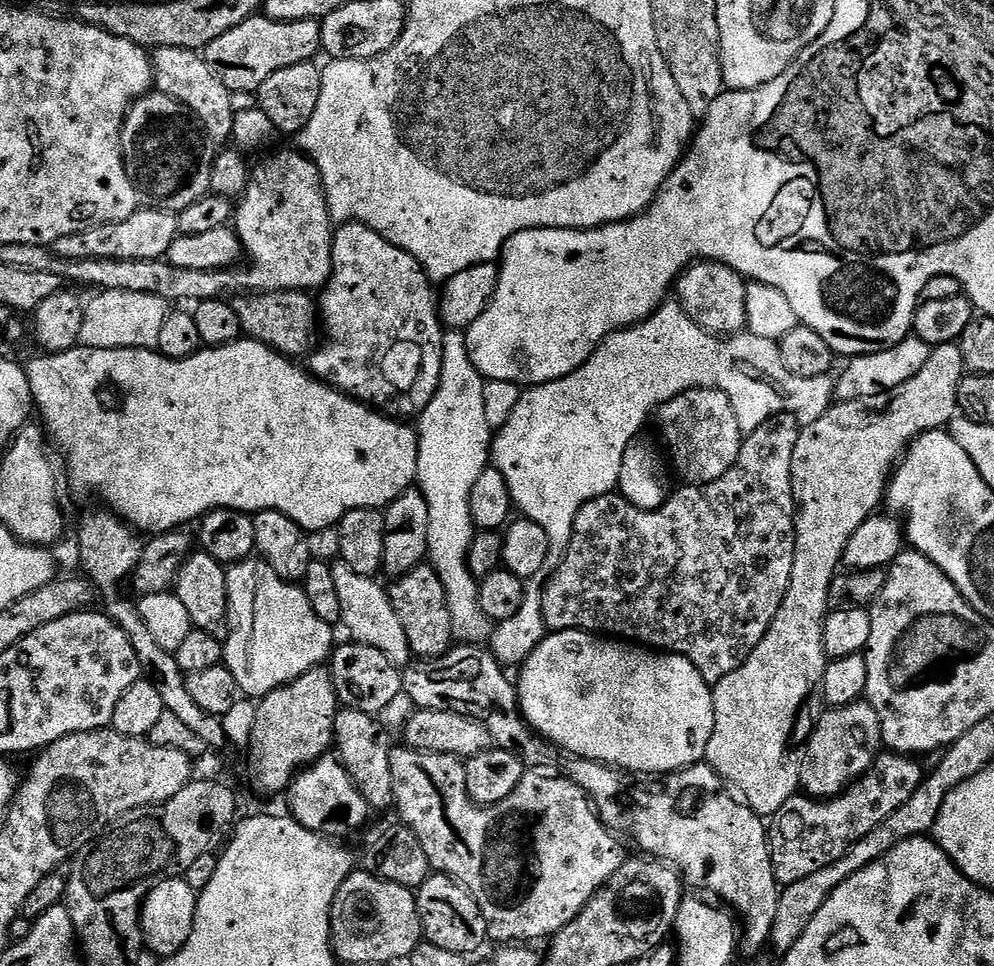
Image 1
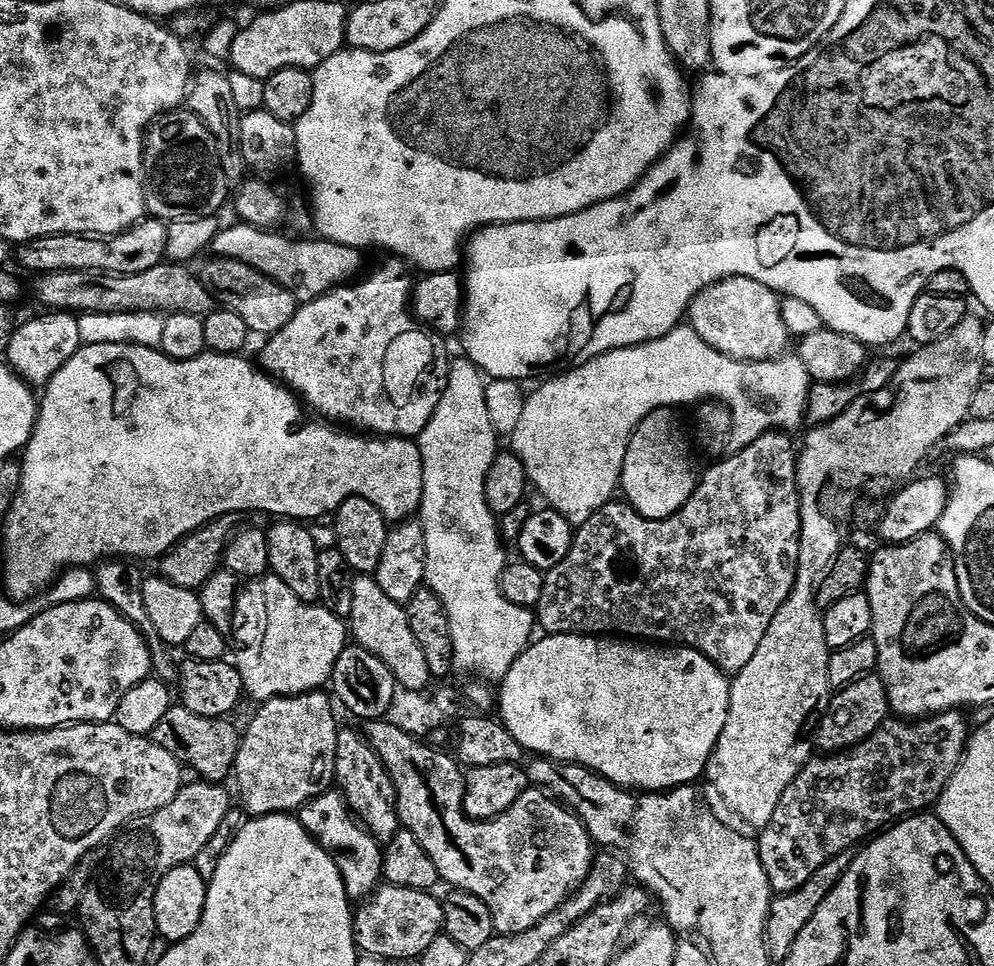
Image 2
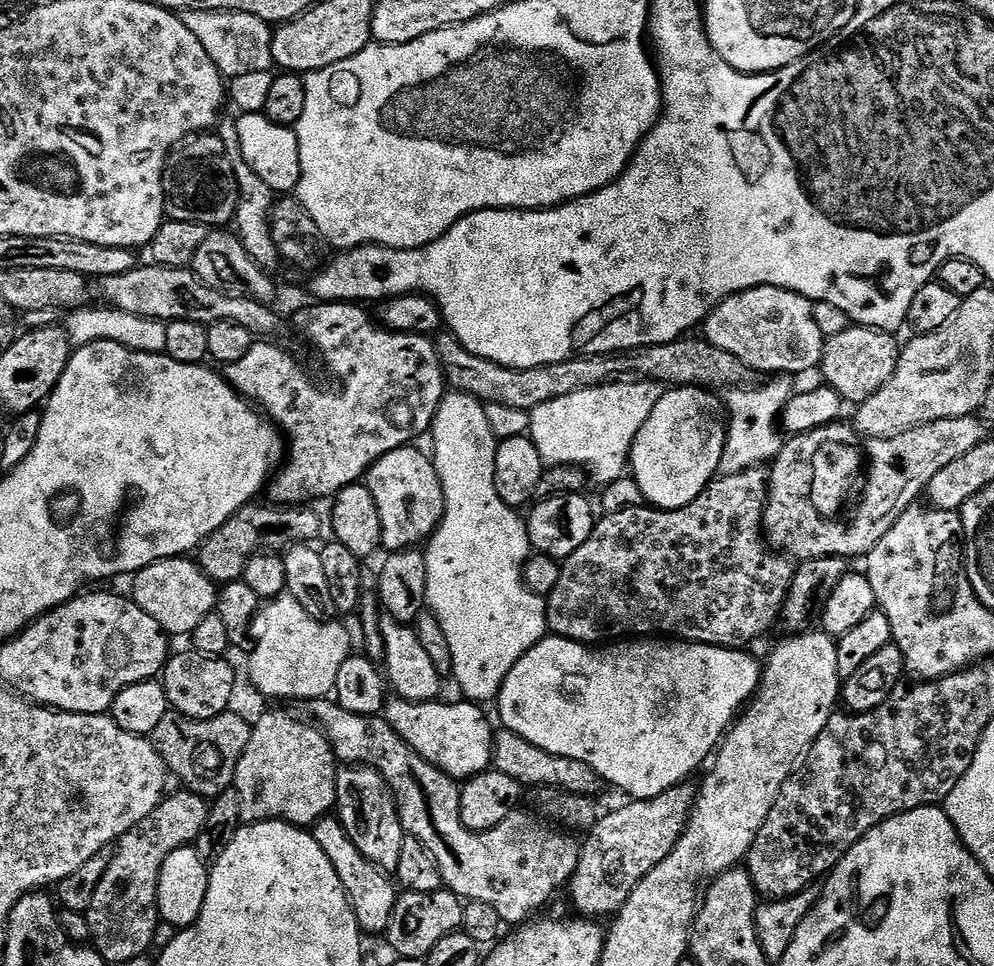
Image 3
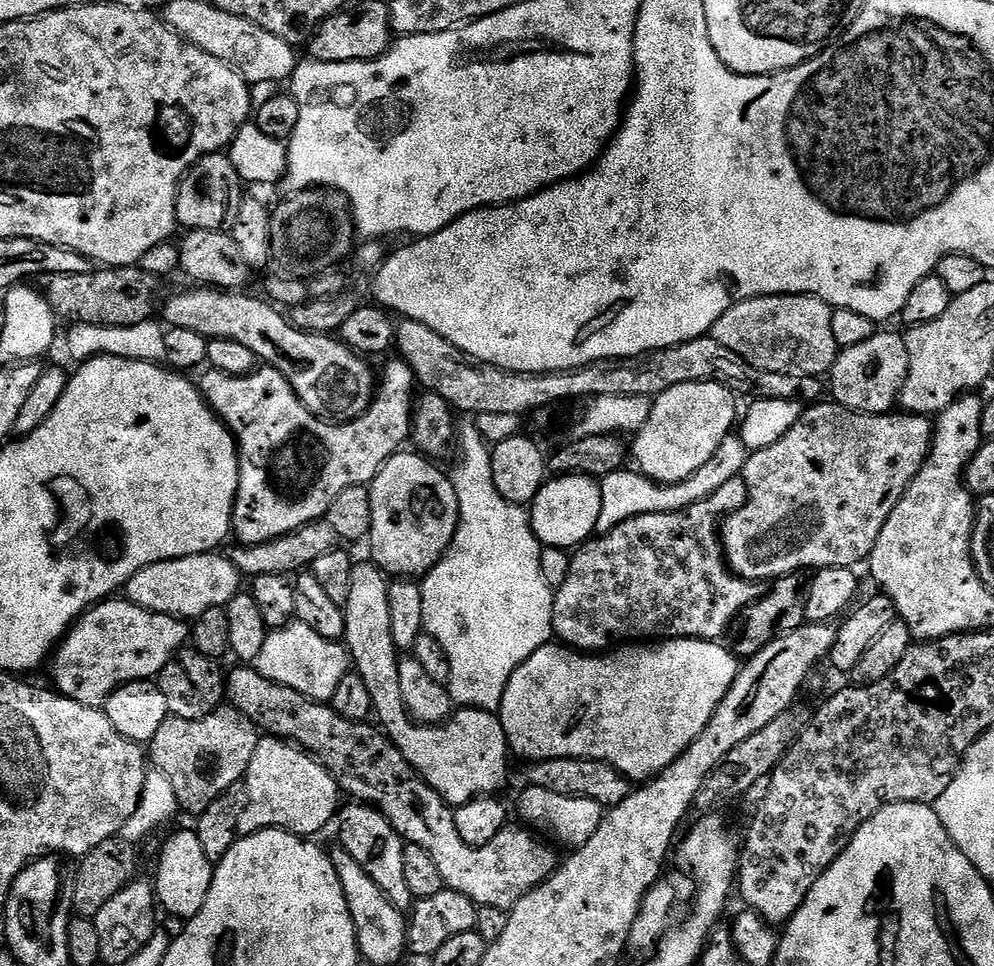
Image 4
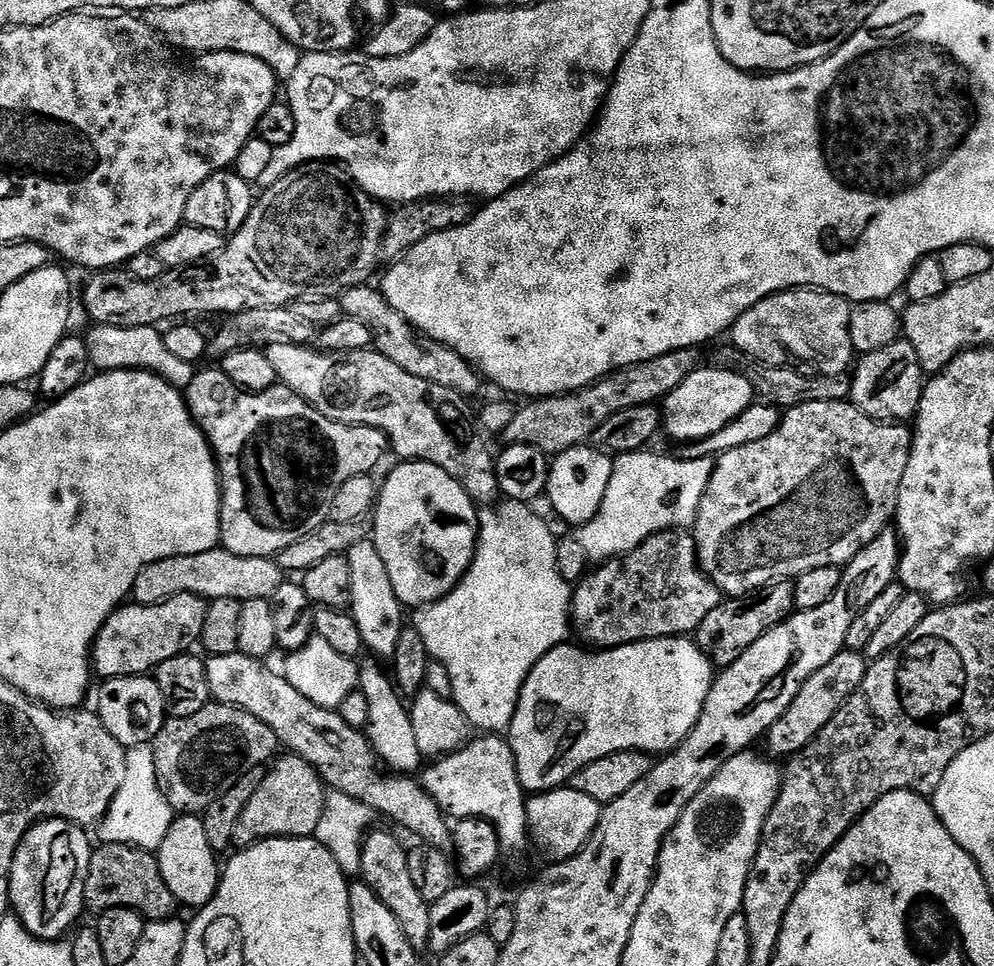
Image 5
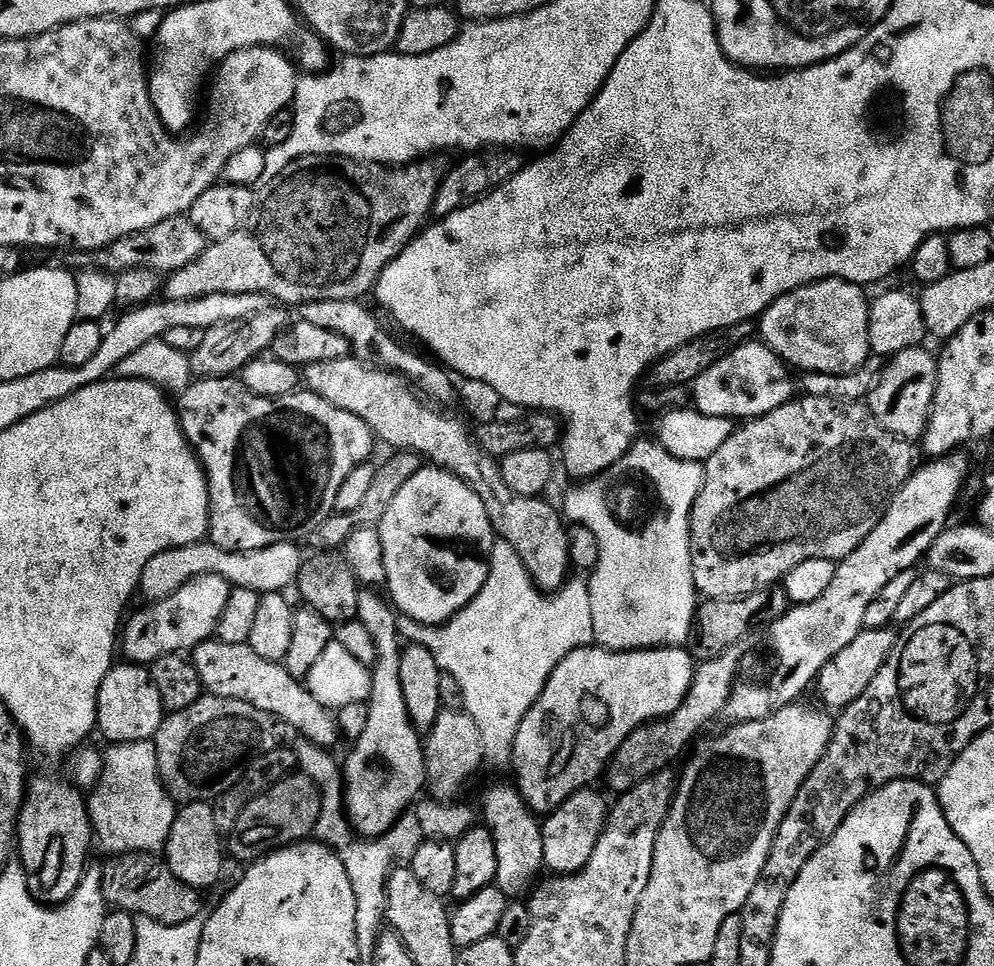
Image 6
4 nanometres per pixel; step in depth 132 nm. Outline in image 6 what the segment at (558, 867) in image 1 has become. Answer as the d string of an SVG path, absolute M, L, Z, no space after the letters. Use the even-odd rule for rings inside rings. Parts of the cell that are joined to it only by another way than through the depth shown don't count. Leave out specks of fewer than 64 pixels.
M218 638L202 641L192 649L190 659L207 695L241 700L258 710L266 710L319 748L335 749L335 744L342 740L335 715L322 707L307 687L284 669L283 663L254 654L247 644L227 644Z

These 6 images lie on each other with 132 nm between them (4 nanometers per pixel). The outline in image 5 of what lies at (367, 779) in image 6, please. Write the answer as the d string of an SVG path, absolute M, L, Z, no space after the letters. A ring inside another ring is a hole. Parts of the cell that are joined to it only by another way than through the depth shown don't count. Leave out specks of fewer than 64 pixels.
M361 663L359 670L359 691L364 692L366 702L370 702L370 718L366 729L368 741L378 753L379 759L385 765L389 764L389 769L400 774L419 773L422 768L422 757L418 750L418 738L414 735L412 713L405 697L398 691L393 677L387 671L384 673L378 665Z

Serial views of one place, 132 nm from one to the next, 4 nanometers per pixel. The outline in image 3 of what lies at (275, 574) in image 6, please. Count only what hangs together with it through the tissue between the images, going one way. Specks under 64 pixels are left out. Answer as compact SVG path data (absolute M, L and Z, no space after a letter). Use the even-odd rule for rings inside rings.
M188 558L159 560L135 573L131 581L131 599L135 600L142 610L146 610L146 614L150 614L150 618L154 618L154 622L158 622L164 633L172 638L187 637L196 629L198 622L202 622L204 616L213 615L216 607L217 585L190 561Z

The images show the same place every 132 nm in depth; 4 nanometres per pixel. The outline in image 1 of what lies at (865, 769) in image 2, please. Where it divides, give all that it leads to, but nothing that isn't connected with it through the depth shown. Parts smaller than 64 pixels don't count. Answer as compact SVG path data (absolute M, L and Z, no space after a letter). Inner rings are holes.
M884 754L877 759L866 775L848 785L847 790L840 793L839 796L831 798L813 798L807 794L791 796L782 805L770 824L772 865L777 884L781 886L793 884L806 878L806 874L814 874L814 870L822 870L822 866L830 866L834 862L838 862L838 858L842 858L846 854L846 850L851 844L866 838L866 834L870 834L870 830L874 830L874 826L878 826L883 820L890 818L890 814L894 814L894 810L898 810L898 806L903 806L910 799L910 794L914 794L914 790L918 790L918 786L925 778L925 769L920 769L916 764L919 763L910 756Z

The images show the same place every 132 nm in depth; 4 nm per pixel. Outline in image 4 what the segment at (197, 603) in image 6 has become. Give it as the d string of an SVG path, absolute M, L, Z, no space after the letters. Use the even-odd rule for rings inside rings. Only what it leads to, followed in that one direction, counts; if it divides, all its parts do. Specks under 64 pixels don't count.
M109 598L89 608L72 626L54 656L55 691L91 708L100 708L124 684L156 678L152 676L167 669L173 663L172 655L190 640L189 625L184 625L187 623L181 617L151 612L127 598L116 599L120 598Z

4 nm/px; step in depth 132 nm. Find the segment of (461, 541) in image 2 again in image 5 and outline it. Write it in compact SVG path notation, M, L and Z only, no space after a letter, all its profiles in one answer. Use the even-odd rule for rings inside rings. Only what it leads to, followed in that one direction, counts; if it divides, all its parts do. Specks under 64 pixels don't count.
M504 502L499 506L484 506L479 509L480 517L480 538L476 542L476 557L472 559L472 566L468 573L460 579L460 584L451 592L446 594L441 600L435 600L433 604L422 604L415 609L412 618L410 616L411 627L422 634L422 642L426 642L428 655L433 661L439 662L449 671L452 679L453 694L451 699L462 710L462 714L467 718L469 725L473 729L481 728L479 731L484 734L504 734L507 733L512 719L516 713L516 707L520 701L520 691L522 690L530 670L534 670L536 663L542 659L550 650L554 650L559 644L565 643L569 639L570 632L570 609L574 604L574 588L565 577L560 574L558 558L556 557L557 533L552 533L552 528L536 512L531 512L529 505L524 502Z

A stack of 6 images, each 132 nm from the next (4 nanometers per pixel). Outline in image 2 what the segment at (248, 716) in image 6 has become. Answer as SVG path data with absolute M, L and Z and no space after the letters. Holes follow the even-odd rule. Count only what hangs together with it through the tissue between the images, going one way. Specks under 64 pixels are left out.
M173 706L166 710L162 722L154 726L150 733L153 744L162 746L162 750L170 750L174 758L185 769L193 768L199 779L204 782L224 782L233 775L236 767L236 755L240 749L241 733L232 726L231 719L215 716L199 716L183 706Z

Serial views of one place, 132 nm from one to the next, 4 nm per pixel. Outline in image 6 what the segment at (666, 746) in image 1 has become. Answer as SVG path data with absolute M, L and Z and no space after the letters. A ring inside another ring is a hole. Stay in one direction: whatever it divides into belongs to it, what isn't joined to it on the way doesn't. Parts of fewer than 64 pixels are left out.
M589 646L574 650L566 658L562 658L560 665L552 671L552 677L546 682L540 697L534 702L534 706L526 714L526 718L522 718L522 726L518 726L518 734L516 735L514 750L512 751L511 767L513 769L516 768L514 784L532 812L536 814L555 812L556 808L562 806L562 802L566 802L575 792L585 791L589 786L595 785L592 783L595 780L599 781L603 777L612 755L616 753L618 746L622 746L622 742L626 742L626 738L635 728L640 728L643 724L647 724L657 718L670 717L674 714L674 710L678 710L678 706L682 706L682 702L692 685L693 671L693 657L683 647L644 648L641 652L609 652L607 648Z

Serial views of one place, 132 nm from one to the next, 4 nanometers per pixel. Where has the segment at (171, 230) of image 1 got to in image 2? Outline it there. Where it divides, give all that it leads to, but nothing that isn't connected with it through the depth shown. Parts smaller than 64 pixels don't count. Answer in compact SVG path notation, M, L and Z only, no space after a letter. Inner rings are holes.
M145 218L117 236L43 236L19 245L20 264L31 274L58 270L111 272L114 276L146 274L146 270L165 263L167 233L165 221Z

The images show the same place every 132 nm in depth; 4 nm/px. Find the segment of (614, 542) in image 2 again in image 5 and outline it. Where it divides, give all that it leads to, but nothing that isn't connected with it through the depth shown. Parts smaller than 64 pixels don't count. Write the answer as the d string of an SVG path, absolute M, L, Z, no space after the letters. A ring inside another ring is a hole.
M673 530L667 532L654 533L652 537L646 538L640 546L634 550L621 556L619 559L613 559L607 563L601 563L595 570L589 571L575 585L574 588L574 628L580 631L580 636L585 645L595 646L597 649L617 648L618 646L626 646L634 642L642 642L643 640L657 640L658 638L666 638L667 636L687 637L689 634L695 633L698 626L702 626L702 622L706 619L706 614L710 614L710 610L714 610L714 606L718 606L722 599L720 587L710 579L704 569L700 567L700 555L696 552L696 537L688 530Z

